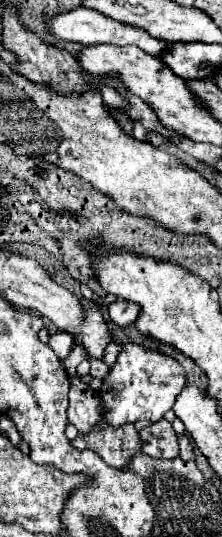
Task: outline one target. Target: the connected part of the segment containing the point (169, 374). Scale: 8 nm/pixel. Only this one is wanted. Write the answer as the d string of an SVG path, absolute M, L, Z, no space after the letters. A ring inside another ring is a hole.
M136 343L124 345L116 365L110 369L100 389L104 419L116 427L132 423L138 431L142 431L144 427L162 419L164 413L174 407L176 393L184 389L184 377L186 371L174 357Z

